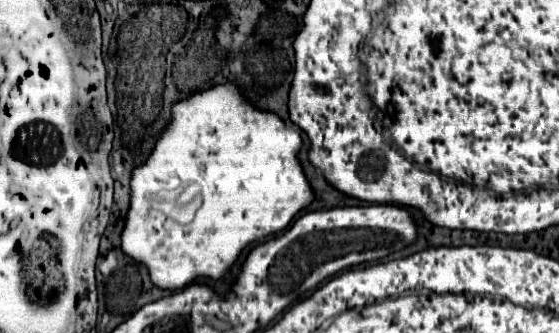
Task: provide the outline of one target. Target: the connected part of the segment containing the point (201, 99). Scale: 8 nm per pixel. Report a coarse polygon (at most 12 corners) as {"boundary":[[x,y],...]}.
{"boundary":[[239,85],[171,105],[121,251],[221,281],[311,205],[299,131]]}

